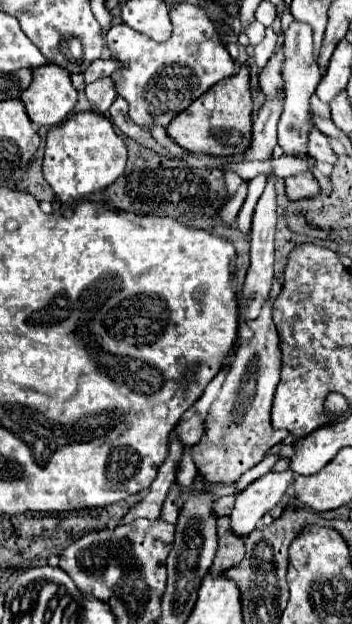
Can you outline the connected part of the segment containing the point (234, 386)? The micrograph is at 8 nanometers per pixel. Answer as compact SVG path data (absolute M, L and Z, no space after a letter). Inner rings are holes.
M280 279L274 281L270 297L262 305L262 311L256 319L248 321L248 327L254 331L254 337L238 347L236 361L222 385L218 399L212 403L206 415L206 441L200 441L194 447L194 463L198 471L206 477L208 483L232 483L250 467L260 463L270 447L284 441L288 435L286 429L274 429L270 412L274 393L280 381L280 333L276 331L272 311L274 301L278 299L282 285Z

